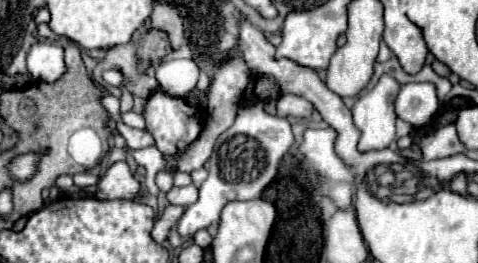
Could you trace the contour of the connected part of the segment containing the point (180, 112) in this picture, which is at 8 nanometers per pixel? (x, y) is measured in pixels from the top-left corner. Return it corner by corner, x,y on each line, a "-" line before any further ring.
149,98
143,110
147,130
153,134
157,148
171,156
179,156
199,136
203,124
191,124
191,116
201,118
199,110
187,106
185,100

